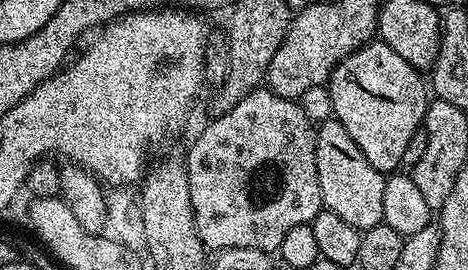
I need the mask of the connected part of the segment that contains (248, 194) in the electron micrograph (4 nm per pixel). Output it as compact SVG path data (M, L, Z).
M260 87L254 89L241 103L237 103L228 113L218 114L199 134L191 145L191 150L185 156L187 178L189 179L189 199L193 203L193 219L195 220L195 234L201 239L201 243L208 250L228 249L229 247L255 247L268 251L278 250L281 239L285 239L288 231L293 227L310 225L311 220L319 214L323 208L321 199L321 187L317 183L317 163L315 162L315 131L316 126L301 111L298 100L290 101L281 95L277 95L272 89Z

